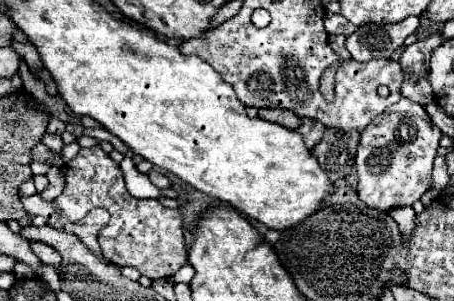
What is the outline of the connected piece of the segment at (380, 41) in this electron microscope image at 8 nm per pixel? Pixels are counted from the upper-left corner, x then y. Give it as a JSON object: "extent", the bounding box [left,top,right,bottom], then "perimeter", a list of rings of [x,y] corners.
{"extent":[346,17,420,61],"perimeter":[[[406,17],[404,21],[388,23],[386,27],[380,23],[366,23],[346,39],[346,49],[356,61],[390,57],[404,39],[418,29],[418,25],[420,17]]]}

